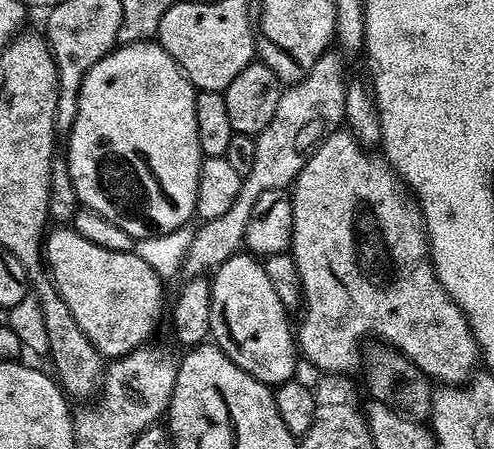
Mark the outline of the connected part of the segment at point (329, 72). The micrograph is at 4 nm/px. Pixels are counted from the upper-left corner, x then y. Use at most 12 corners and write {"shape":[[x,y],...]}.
{"shape":[[328,51],[283,88],[236,203],[194,229],[183,274],[243,248],[264,191],[293,186],[343,128],[348,75]]}

